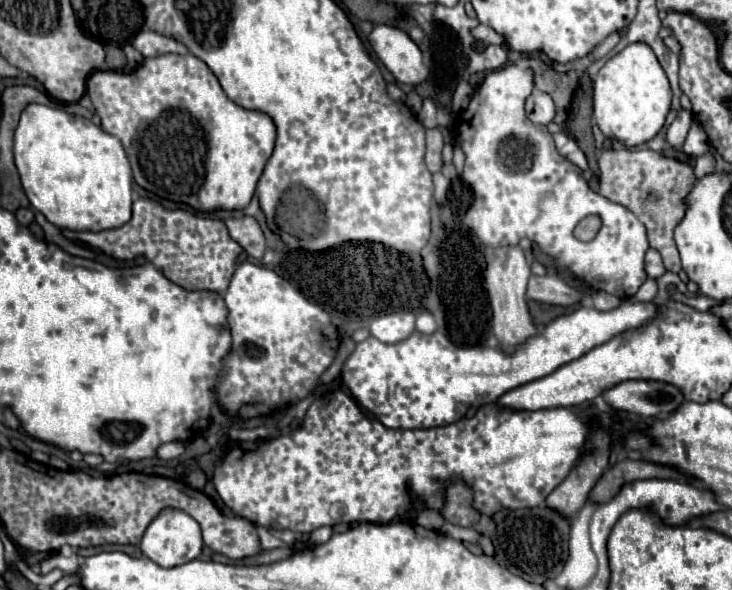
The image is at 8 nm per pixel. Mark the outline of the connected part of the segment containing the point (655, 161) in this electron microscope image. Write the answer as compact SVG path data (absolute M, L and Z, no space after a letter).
M605 149L599 157L599 169L601 169L599 193L609 201L627 207L633 215L637 215L637 219L647 229L649 245L661 253L667 271L679 273L681 259L673 239L673 231L685 217L687 211L685 199L697 181L693 167L679 159L665 157L663 153L653 149L637 149L637 151Z

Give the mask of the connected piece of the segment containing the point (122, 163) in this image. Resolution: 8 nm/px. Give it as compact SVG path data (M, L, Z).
M29 105L15 131L13 153L29 203L53 225L103 231L131 219L133 175L123 145L89 119L47 105Z

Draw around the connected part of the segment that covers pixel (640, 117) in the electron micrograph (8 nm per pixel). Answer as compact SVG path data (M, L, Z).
M631 43L611 57L593 81L593 117L609 139L621 141L625 147L637 147L653 139L671 109L669 79L647 43Z

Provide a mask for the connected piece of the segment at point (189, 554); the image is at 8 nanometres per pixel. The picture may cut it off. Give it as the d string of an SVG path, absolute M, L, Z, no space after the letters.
M163 509L147 527L141 541L141 551L161 567L177 567L197 559L203 551L203 545L205 543L201 539L201 527L191 515L181 509Z

